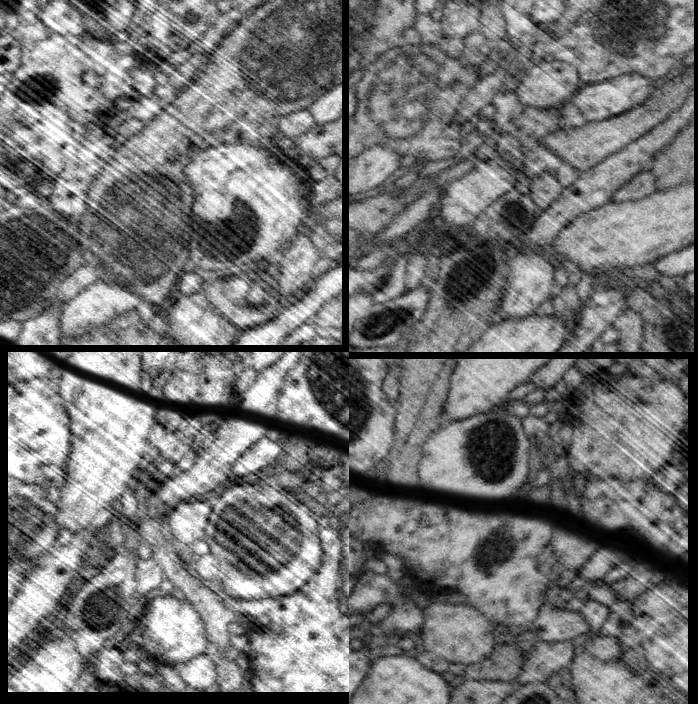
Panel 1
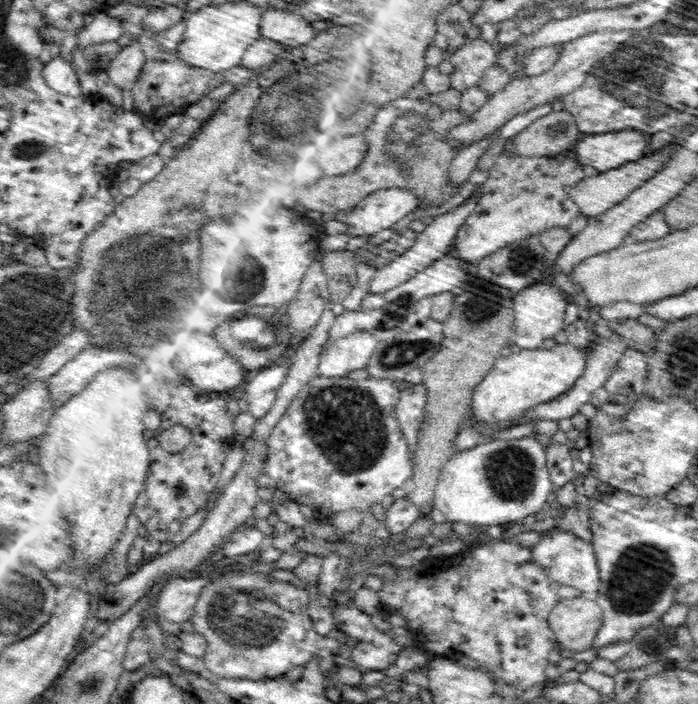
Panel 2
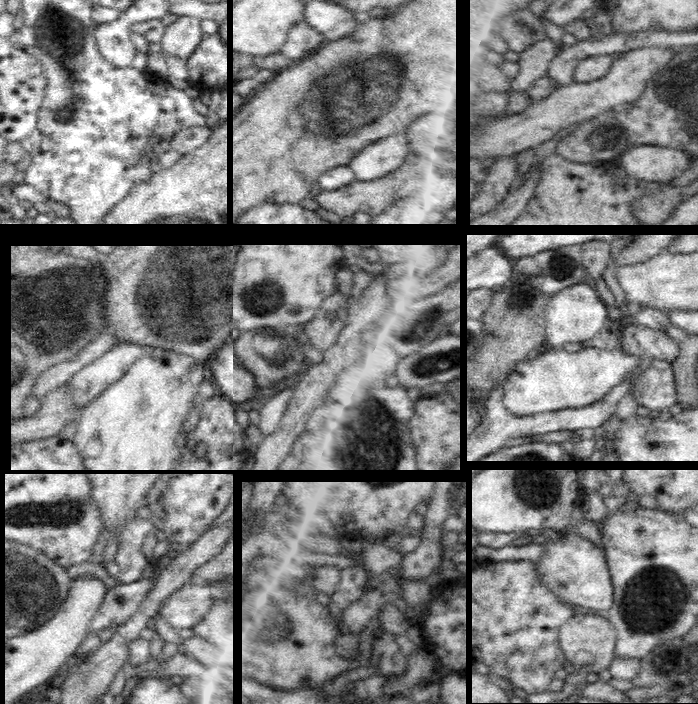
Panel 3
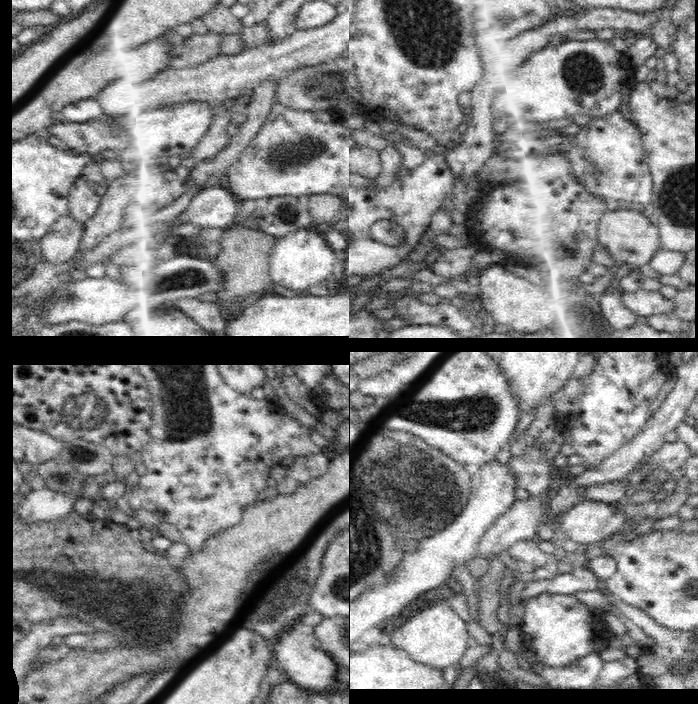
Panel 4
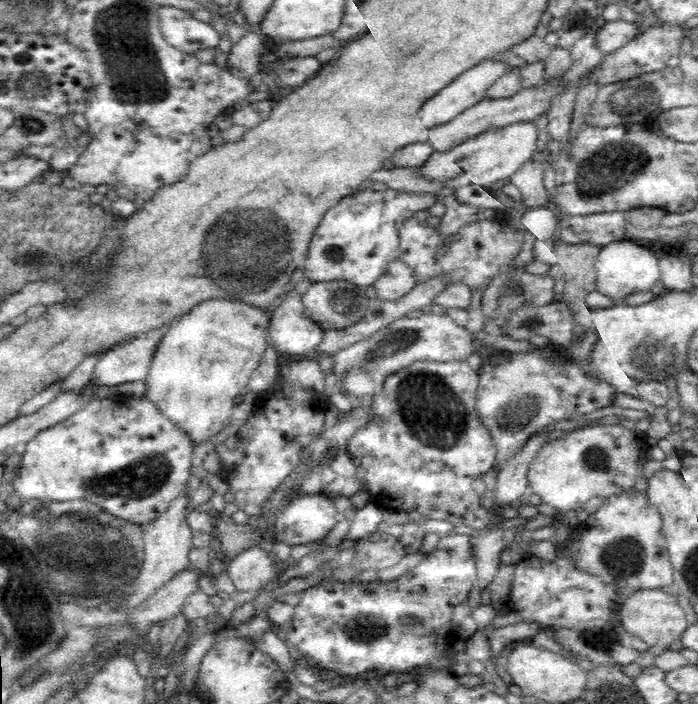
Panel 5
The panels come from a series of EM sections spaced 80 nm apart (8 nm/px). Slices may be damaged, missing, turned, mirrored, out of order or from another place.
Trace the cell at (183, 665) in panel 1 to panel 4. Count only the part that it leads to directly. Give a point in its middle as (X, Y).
(581, 675)

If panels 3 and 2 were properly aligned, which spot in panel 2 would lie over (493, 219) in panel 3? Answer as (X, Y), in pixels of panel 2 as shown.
(449, 223)

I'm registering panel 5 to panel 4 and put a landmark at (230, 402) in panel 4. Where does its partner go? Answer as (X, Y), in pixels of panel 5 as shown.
(179, 60)

